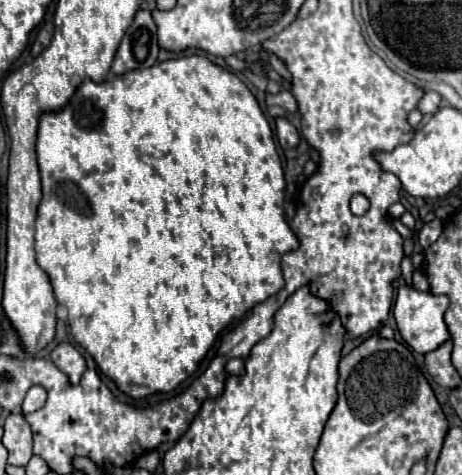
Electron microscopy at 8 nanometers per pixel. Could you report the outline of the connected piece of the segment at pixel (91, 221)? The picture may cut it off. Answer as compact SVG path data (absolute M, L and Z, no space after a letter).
M180 56L174 60L166 60L162 64L154 64L152 68L142 68L142 70L132 70L128 74L116 76L112 80L106 82L84 82L76 94L72 96L70 104L60 110L60 112L50 112L44 114L40 118L40 126L38 126L38 144L36 144L36 152L38 152L38 166L40 166L40 176L42 176L42 202L38 208L38 220L36 220L36 258L40 268L48 274L48 280L52 284L54 296L58 300L58 304L62 304L68 310L68 324L70 324L70 332L74 336L74 340L96 360L98 368L118 386L118 390L122 390L126 396L130 398L146 398L150 394L156 392L172 392L176 390L190 374L194 374L198 370L198 364L204 360L204 356L208 354L208 350L214 346L214 342L218 340L220 332L224 328L228 328L230 324L242 320L246 316L246 310L252 310L258 302L264 302L266 298L270 298L272 294L276 294L278 290L282 290L284 286L284 278L282 278L282 270L280 270L280 260L286 252L292 252L298 248L298 238L296 234L290 230L288 222L286 222L286 214L284 214L284 172L282 172L282 164L276 152L276 144L274 144L274 134L270 130L270 124L266 122L256 98L252 96L252 92L246 88L246 84L226 72L224 68L212 64L206 56Z

